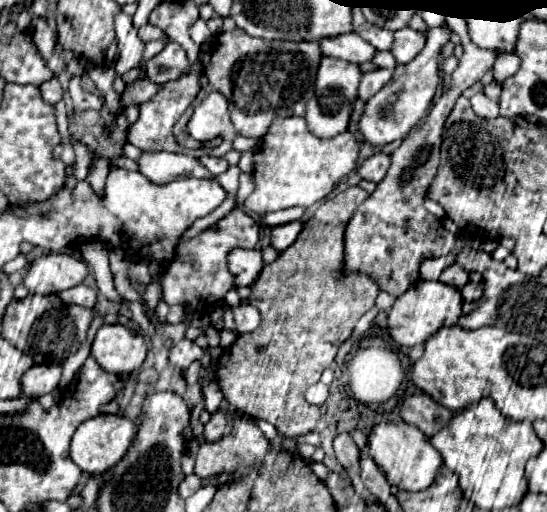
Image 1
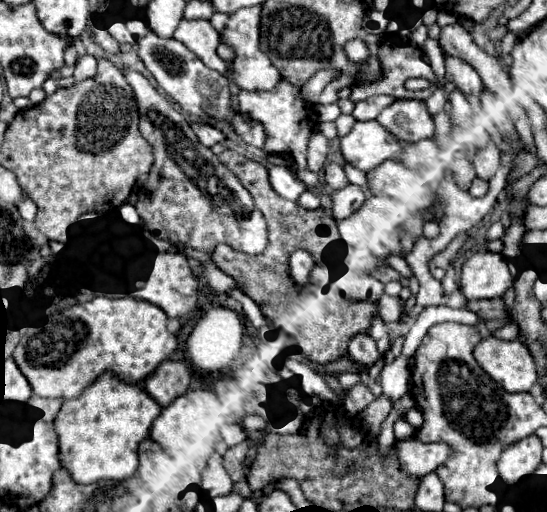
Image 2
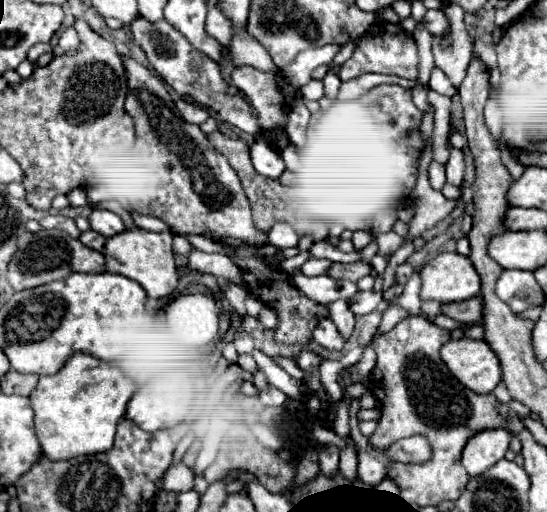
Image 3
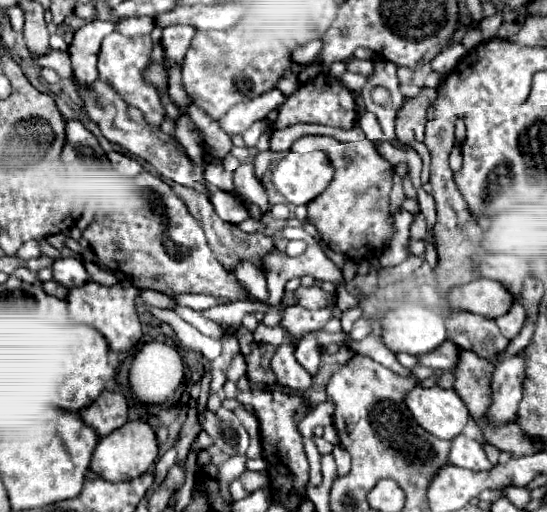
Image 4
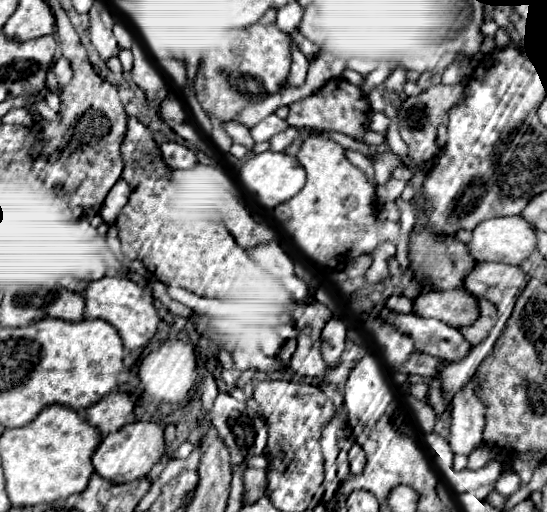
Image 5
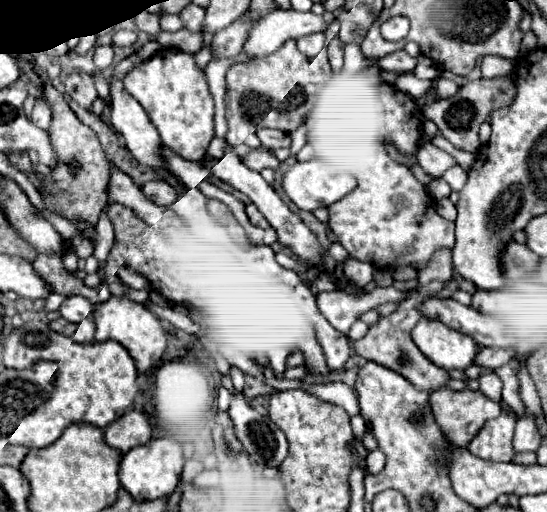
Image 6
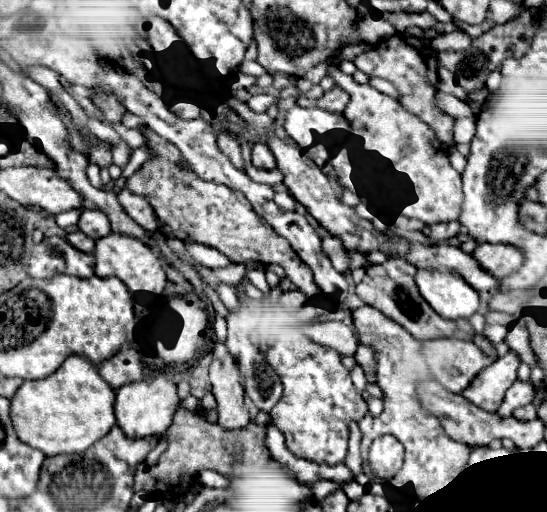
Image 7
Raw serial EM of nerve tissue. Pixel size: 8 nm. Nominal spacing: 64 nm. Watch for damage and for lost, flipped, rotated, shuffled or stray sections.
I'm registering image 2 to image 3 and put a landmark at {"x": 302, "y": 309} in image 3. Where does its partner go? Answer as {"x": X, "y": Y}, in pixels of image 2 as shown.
{"x": 335, "y": 312}

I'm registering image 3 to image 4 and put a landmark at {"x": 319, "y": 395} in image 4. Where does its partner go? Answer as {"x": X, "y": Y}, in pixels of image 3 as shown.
{"x": 354, "y": 347}

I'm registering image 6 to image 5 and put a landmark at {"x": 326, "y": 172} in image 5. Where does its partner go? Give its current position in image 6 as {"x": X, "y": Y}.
{"x": 377, "y": 173}

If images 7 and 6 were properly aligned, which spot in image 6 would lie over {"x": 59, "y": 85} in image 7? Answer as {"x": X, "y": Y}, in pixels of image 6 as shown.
{"x": 33, "y": 174}

